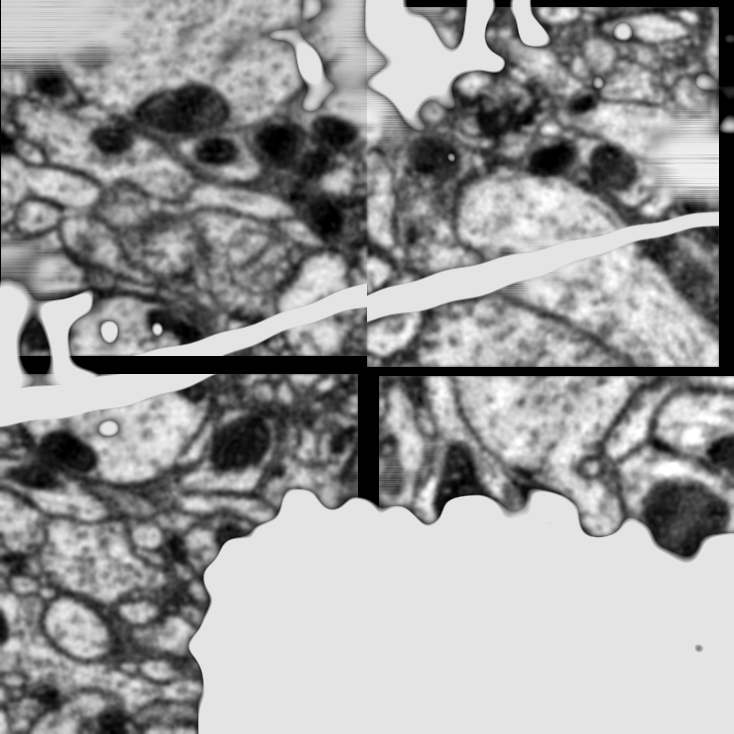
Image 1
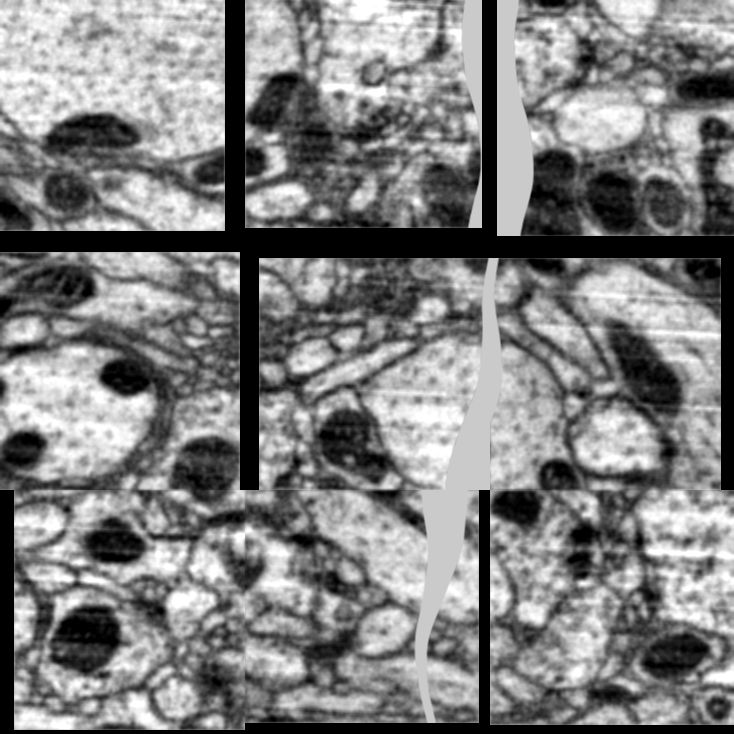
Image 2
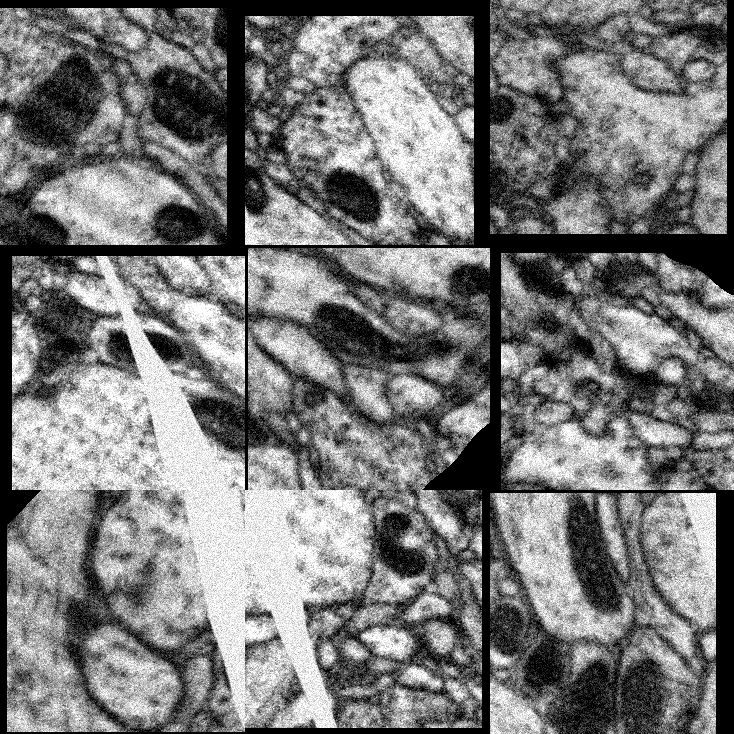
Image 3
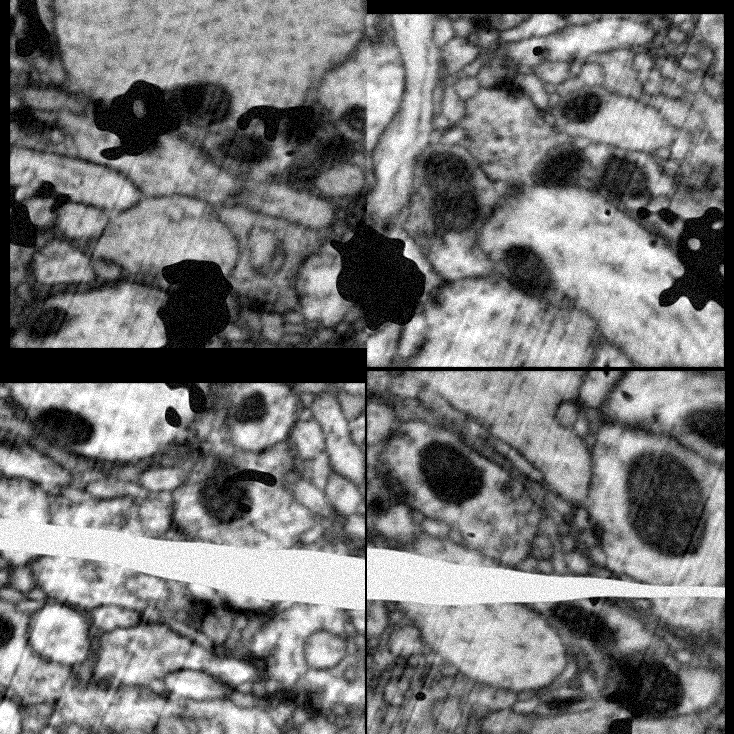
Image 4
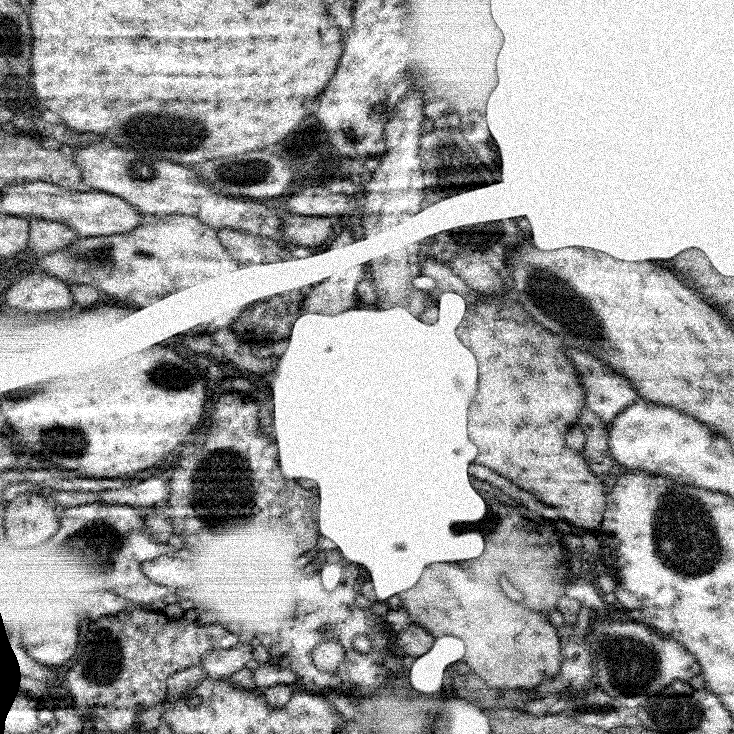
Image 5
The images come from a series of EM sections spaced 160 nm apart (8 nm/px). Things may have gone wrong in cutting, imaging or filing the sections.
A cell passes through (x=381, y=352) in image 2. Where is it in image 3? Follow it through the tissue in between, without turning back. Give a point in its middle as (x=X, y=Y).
(x=429, y=605)

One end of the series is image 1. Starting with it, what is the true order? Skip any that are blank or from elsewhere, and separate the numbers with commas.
1, 4, 5, 3, 2

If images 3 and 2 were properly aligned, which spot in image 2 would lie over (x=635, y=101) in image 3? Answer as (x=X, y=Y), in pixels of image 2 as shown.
(x=396, y=53)

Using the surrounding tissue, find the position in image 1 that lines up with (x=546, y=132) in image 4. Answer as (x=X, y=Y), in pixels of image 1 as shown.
(x=539, y=131)

